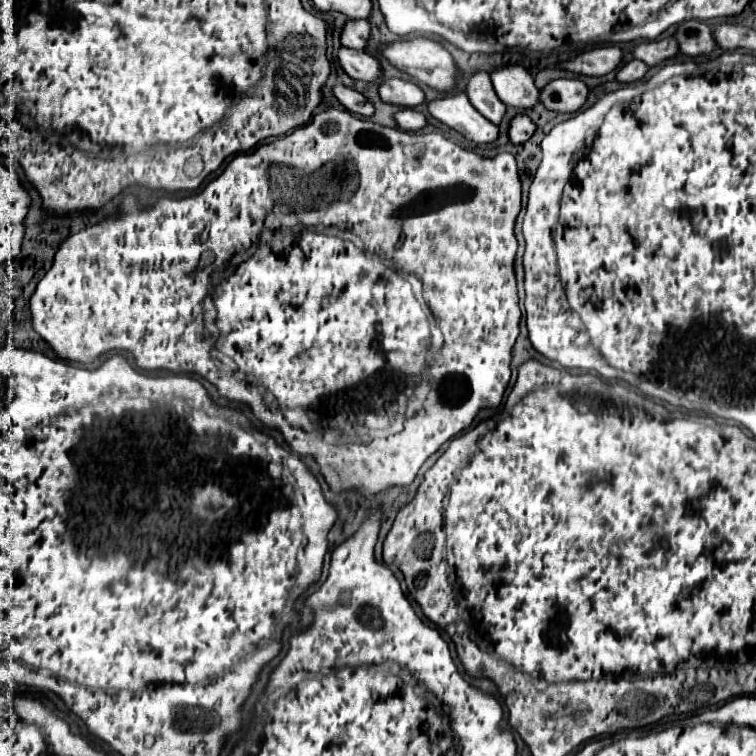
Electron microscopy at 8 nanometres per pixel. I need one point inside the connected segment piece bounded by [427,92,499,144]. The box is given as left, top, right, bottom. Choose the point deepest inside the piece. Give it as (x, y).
(456, 111)

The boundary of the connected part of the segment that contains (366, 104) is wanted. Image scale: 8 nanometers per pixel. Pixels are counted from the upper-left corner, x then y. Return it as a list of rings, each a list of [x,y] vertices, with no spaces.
[[[343,84],[333,86],[333,94],[335,98],[353,114],[361,114],[361,116],[371,116],[373,114],[373,104],[357,90],[351,90]]]

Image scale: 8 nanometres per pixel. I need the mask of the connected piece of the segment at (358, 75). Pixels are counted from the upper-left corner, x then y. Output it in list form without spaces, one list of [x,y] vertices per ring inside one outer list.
[[[341,46],[337,58],[339,58],[341,68],[355,80],[371,82],[381,76],[381,66],[379,66],[377,58],[365,54],[363,50],[357,52],[357,50],[349,50],[349,48]]]

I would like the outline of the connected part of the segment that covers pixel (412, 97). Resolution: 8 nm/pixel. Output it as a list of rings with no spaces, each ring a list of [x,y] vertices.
[[[385,78],[379,84],[379,96],[383,102],[405,106],[405,108],[415,108],[425,100],[423,90],[403,78]]]

